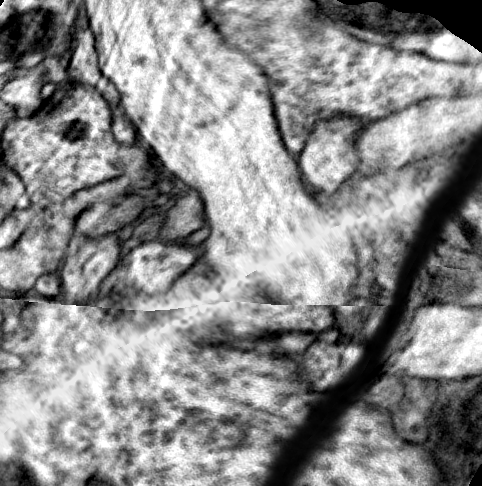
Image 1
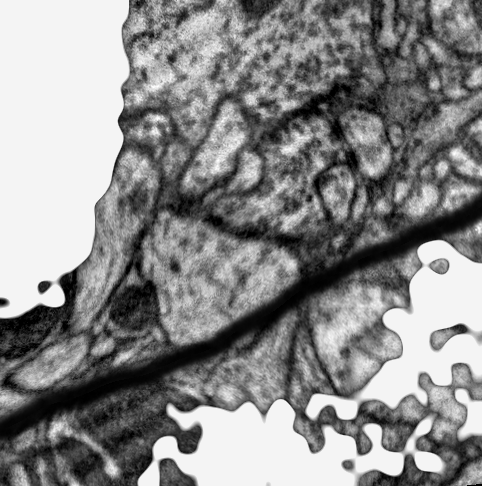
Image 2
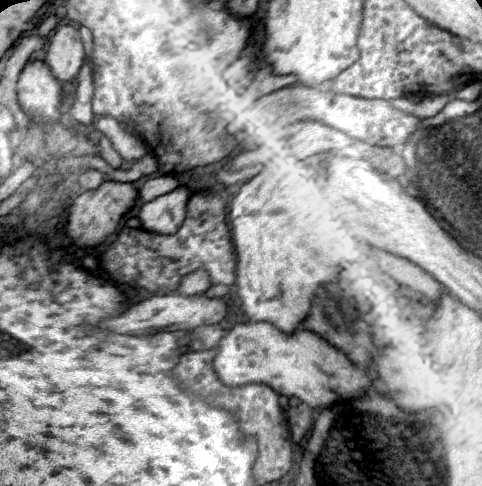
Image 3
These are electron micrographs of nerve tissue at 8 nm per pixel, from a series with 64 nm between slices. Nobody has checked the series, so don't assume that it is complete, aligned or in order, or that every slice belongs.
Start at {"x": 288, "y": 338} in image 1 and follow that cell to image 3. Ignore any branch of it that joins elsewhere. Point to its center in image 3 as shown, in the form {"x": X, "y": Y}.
{"x": 193, "y": 283}

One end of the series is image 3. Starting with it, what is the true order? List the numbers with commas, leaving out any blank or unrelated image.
3, 2, 1

